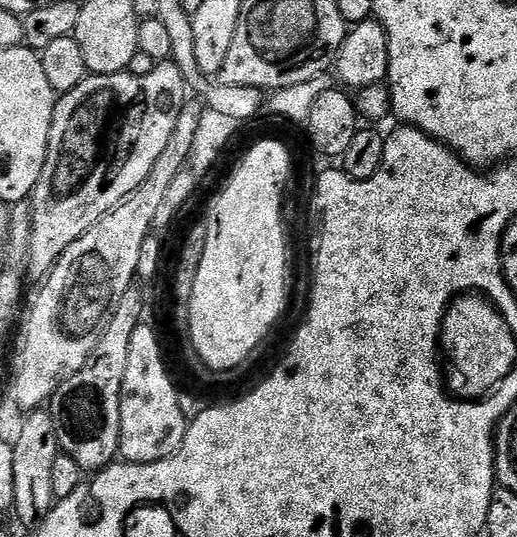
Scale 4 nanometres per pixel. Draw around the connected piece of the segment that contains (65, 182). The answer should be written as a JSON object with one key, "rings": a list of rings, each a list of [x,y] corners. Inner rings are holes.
{"rings":[[[162,61],[157,64],[154,71],[146,76],[134,76],[126,71],[121,71],[115,75],[87,74],[86,79],[80,81],[80,85],[76,85],[76,89],[72,89],[55,102],[54,112],[52,113],[52,129],[48,133],[44,173],[40,173],[40,181],[36,181],[34,194],[28,200],[31,215],[31,247],[26,270],[31,280],[32,278],[35,281],[45,279],[46,275],[56,265],[56,261],[64,253],[64,249],[68,249],[68,245],[72,245],[72,241],[76,241],[84,232],[92,229],[92,225],[96,225],[113,207],[123,203],[145,181],[148,173],[152,173],[152,165],[156,165],[156,157],[160,157],[160,153],[164,153],[164,145],[168,145],[168,137],[172,137],[172,129],[176,129],[176,121],[180,117],[182,106],[187,101],[188,88],[180,69],[176,69],[173,61]]]}

